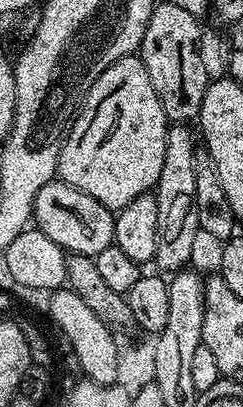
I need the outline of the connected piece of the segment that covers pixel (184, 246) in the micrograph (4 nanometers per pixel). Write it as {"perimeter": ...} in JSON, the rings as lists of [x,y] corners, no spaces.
{"perimeter":[[[174,122],[167,127],[164,167],[160,170],[158,186],[153,189],[158,207],[158,233],[153,263],[159,264],[163,268],[161,271],[166,274],[185,269],[189,265],[186,263],[194,256],[194,243],[200,240],[196,218],[196,154],[200,148],[196,143],[195,129],[190,127],[186,122]]]}

